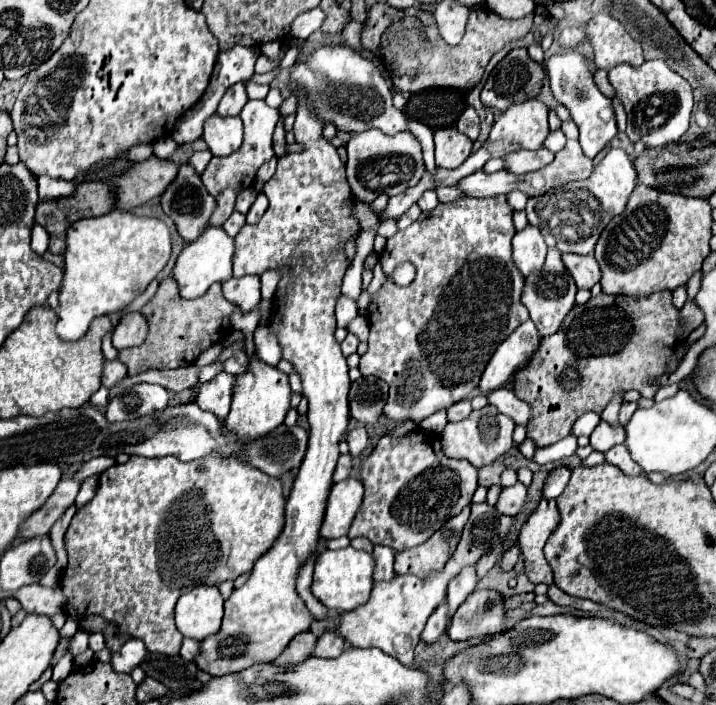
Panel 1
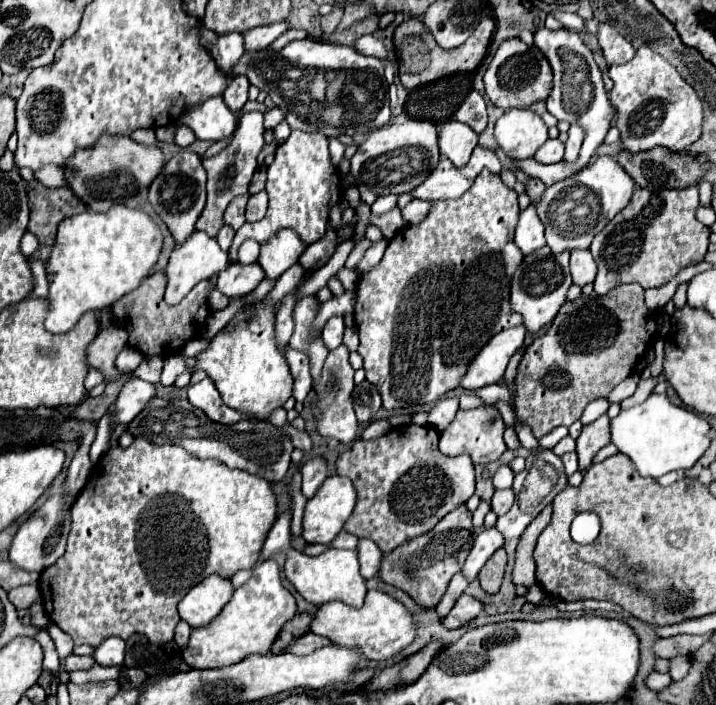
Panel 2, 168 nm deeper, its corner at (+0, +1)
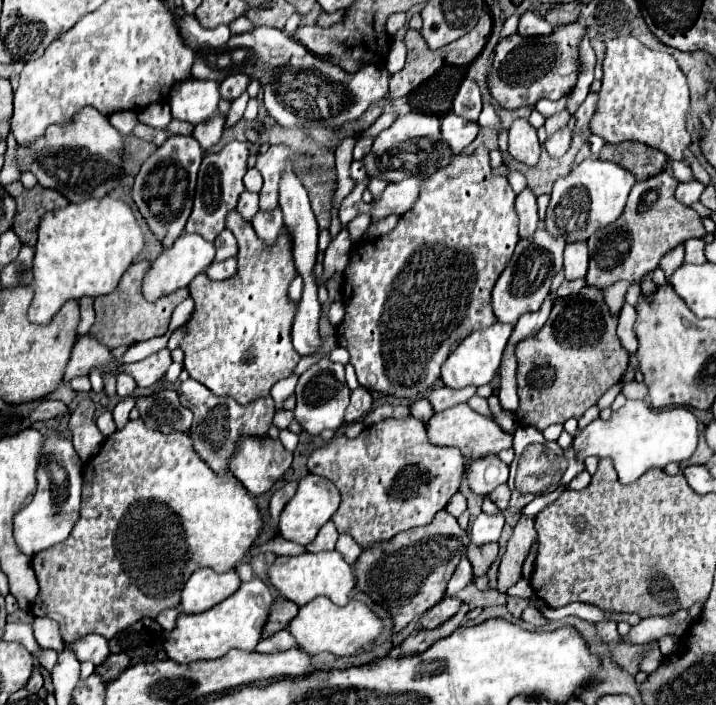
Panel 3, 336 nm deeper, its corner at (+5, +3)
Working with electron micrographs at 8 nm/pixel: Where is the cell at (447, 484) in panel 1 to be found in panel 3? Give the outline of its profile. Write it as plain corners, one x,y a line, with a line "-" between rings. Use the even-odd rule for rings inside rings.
410,415
410,417
404,417
404,419
386,419
386,421
380,421
380,423
372,425
372,427
366,427
356,439
348,439
346,435
336,435
328,445
316,449
316,451
310,455
310,459
308,459
308,469
310,469
310,473
322,475
322,477
334,481
334,483
338,485
338,489
340,489
342,503
340,503
338,513
334,513
334,517
332,517
332,521
334,521
338,533
350,533
364,549
370,549
374,543
390,541
390,539
392,539
394,535
398,535
400,531
406,531
406,529
412,529
412,527
420,527
420,525
430,523
430,521
434,519
434,515
436,515
440,509
444,509
446,503
450,501
450,497
458,491
458,487
460,487
460,483
462,483
462,479
464,479
464,475
466,475
466,459
462,457
460,449
456,449
456,447
436,447
436,445
432,445
432,443
428,441
426,425
424,425
422,421
418,421
416,417

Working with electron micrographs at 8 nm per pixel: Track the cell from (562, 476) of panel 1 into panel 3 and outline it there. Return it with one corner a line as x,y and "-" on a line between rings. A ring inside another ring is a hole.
626,401
626,405
610,415
608,421
596,419
586,429
574,437
574,453
578,461
584,461
588,455
610,457
614,461
618,479
622,483
636,481
648,469
664,469
668,463
688,461
698,447
698,419
686,407
654,409
646,401

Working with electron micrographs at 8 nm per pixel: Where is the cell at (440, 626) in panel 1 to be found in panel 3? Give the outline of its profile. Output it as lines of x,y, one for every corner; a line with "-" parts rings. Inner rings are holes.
462,559
452,575
452,579
448,581
448,587
446,587
446,597
452,597
456,595
458,591
462,591
468,583
472,581
472,565
468,559

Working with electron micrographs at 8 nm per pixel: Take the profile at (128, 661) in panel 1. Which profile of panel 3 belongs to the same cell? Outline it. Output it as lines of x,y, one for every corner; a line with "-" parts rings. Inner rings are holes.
94,633
90,637
82,637
82,641
76,641
70,647
74,649
78,661
92,661
94,665
102,665
110,655
108,641
102,635

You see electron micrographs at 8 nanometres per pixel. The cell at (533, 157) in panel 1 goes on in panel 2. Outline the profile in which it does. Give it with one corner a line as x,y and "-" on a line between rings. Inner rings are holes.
547,139
545,145
535,153
535,159
541,163
559,163
563,159
565,145
559,139

